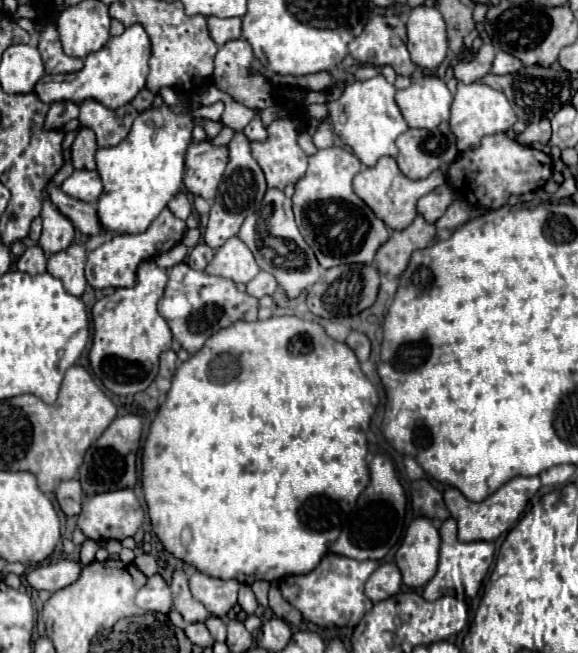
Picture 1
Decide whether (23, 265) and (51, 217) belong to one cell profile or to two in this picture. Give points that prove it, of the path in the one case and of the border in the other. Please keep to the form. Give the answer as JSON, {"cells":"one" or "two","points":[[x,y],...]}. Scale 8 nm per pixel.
{"cells":"two","points":[[38,244],[44,249],[44,252],[46,252],[46,254],[49,255]]}

